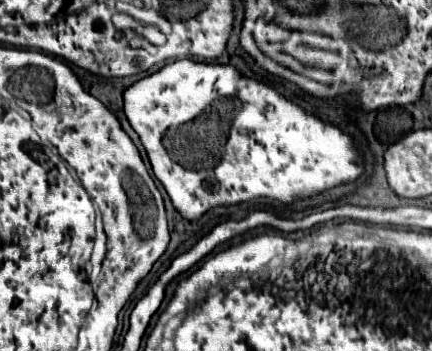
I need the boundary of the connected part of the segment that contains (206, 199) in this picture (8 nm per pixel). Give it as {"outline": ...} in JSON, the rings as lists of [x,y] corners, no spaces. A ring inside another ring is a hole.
{"outline":[[[183,59],[183,61],[173,61],[169,65],[165,65],[161,71],[143,77],[141,81],[137,81],[135,85],[131,85],[125,93],[125,115],[131,123],[131,127],[137,131],[137,135],[141,137],[141,143],[147,149],[151,167],[155,177],[165,185],[175,209],[185,217],[185,219],[197,219],[201,217],[205,211],[209,211],[215,205],[237,205],[241,201],[249,201],[249,199],[257,199],[257,197],[275,197],[281,203],[291,203],[295,197],[305,197],[305,195],[315,195],[323,189],[331,189],[335,185],[341,183],[351,183],[355,181],[361,173],[361,155],[357,153],[351,137],[347,133],[343,133],[339,127],[335,125],[327,125],[321,119],[317,119],[315,115],[307,113],[305,109],[301,109],[299,105],[283,99],[279,93],[275,93],[271,87],[255,81],[255,79],[247,79],[241,77],[237,73],[235,67],[231,65],[213,65],[213,63],[197,63],[191,59]]]}

